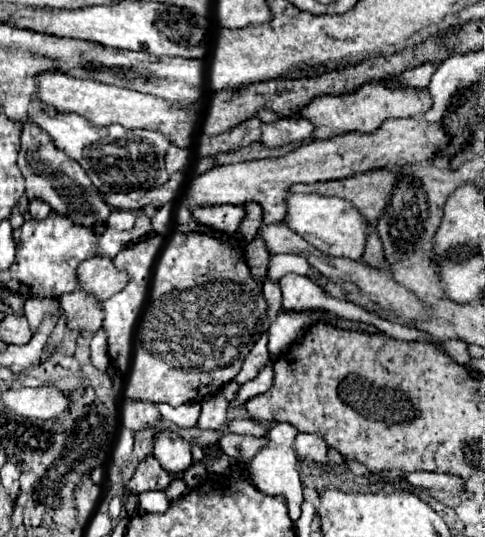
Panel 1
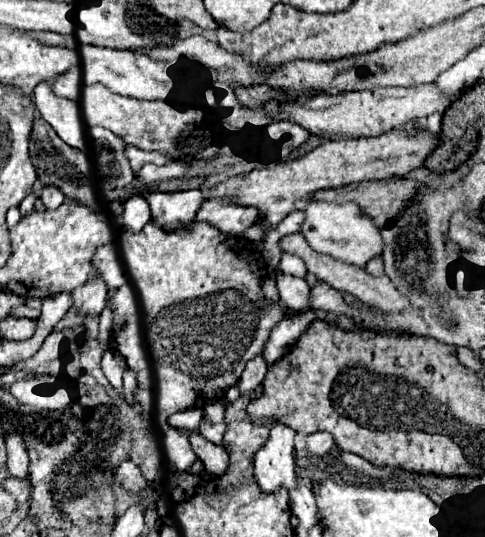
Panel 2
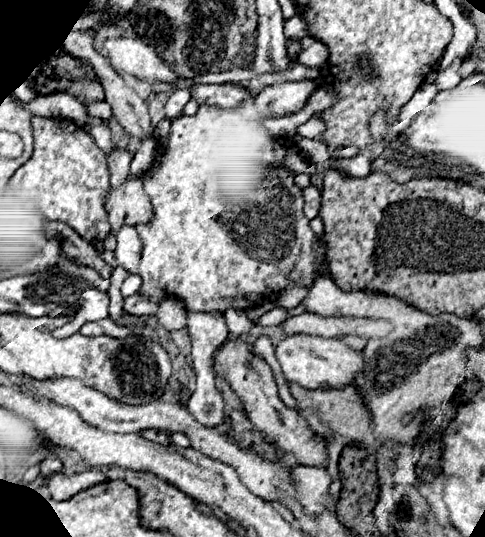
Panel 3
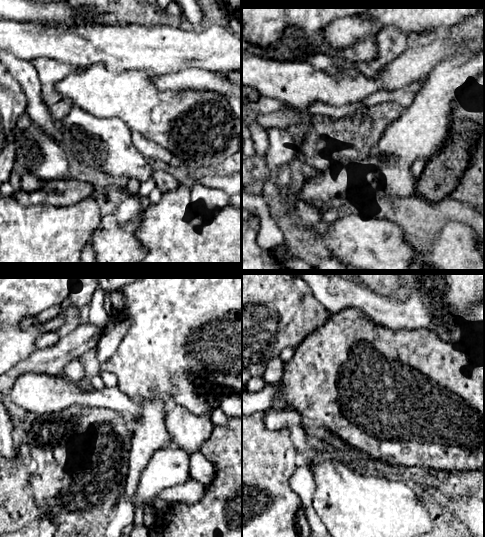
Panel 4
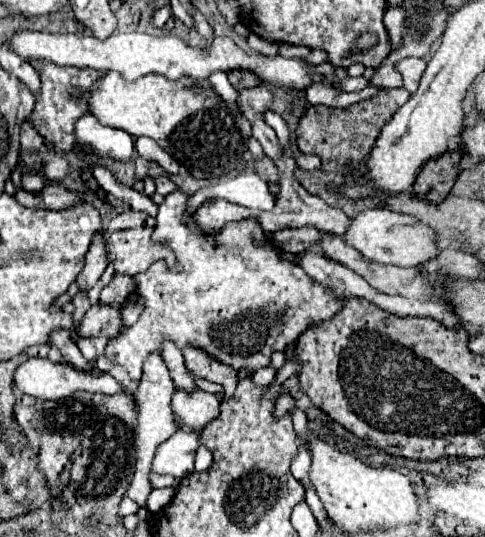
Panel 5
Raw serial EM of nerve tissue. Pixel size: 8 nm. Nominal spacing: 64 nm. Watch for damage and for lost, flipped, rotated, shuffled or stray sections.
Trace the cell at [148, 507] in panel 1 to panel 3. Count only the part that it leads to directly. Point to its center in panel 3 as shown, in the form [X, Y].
[295, 27]

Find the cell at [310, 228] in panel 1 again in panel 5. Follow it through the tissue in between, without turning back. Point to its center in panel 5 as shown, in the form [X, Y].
[382, 236]

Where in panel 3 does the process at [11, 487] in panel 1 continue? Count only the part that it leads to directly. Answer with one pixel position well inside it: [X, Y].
[122, 3]

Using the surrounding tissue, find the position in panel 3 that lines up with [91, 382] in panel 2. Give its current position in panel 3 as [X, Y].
[165, 81]

